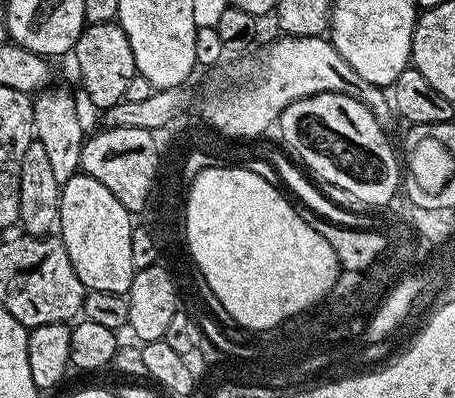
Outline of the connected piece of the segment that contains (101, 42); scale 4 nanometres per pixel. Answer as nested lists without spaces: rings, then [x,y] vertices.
[[[90,22],[81,31],[77,45],[71,51],[77,57],[77,70],[81,73],[81,86],[93,106],[103,112],[123,101],[127,83],[138,73],[135,52],[131,52],[131,40],[123,32],[120,22]]]

